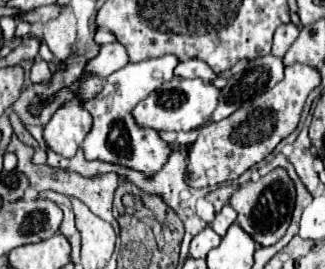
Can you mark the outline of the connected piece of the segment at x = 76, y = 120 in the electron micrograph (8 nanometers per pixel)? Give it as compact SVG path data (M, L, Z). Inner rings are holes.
M70 102L52 116L44 128L44 140L50 150L64 158L72 158L82 146L84 136L92 128L92 116L86 108Z

